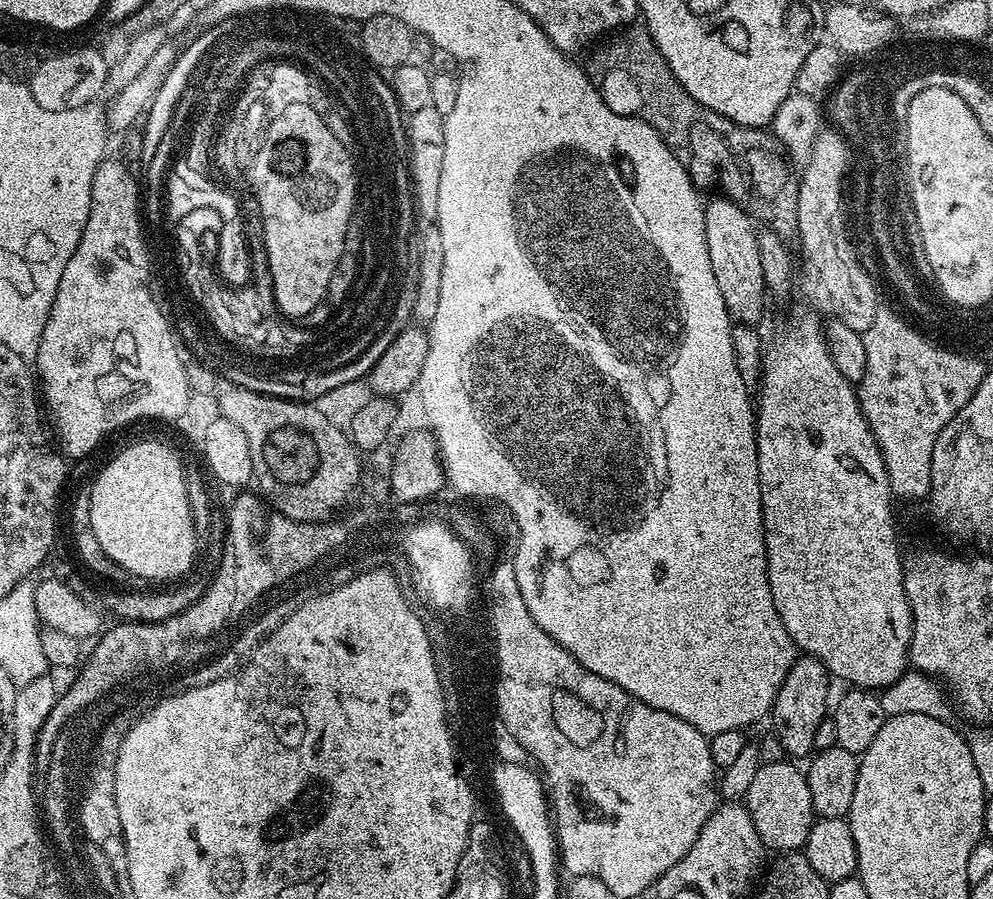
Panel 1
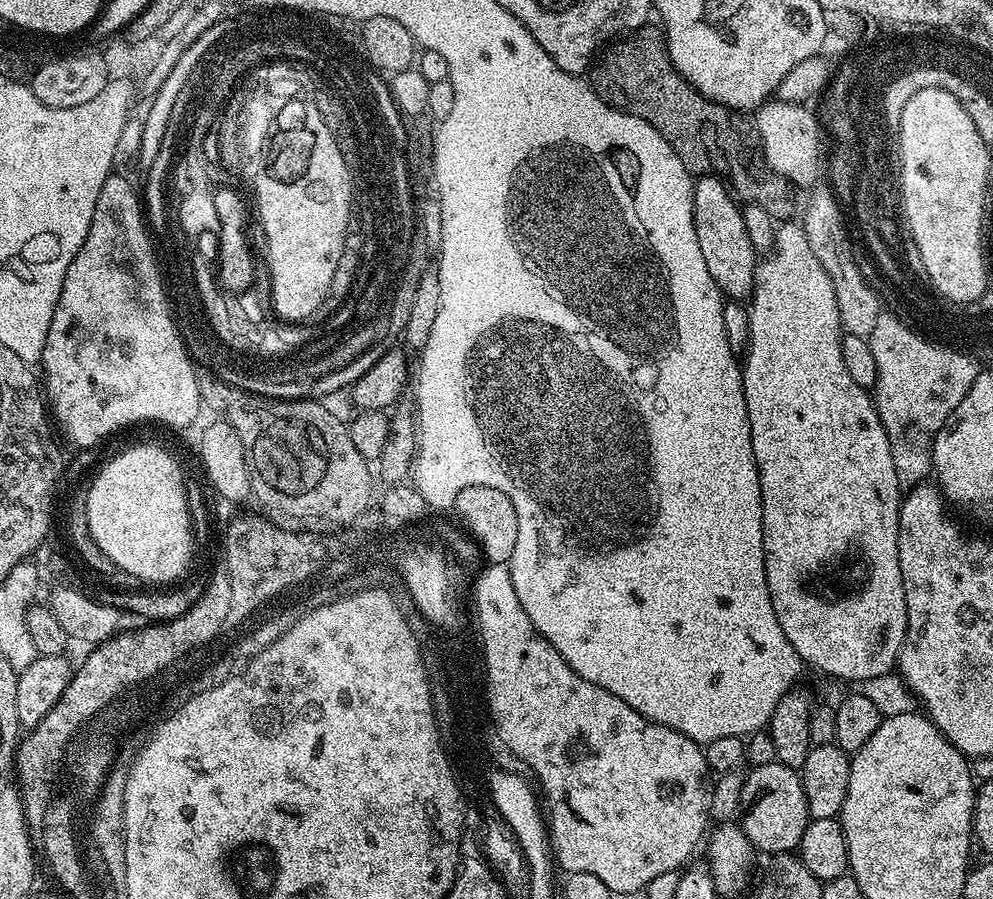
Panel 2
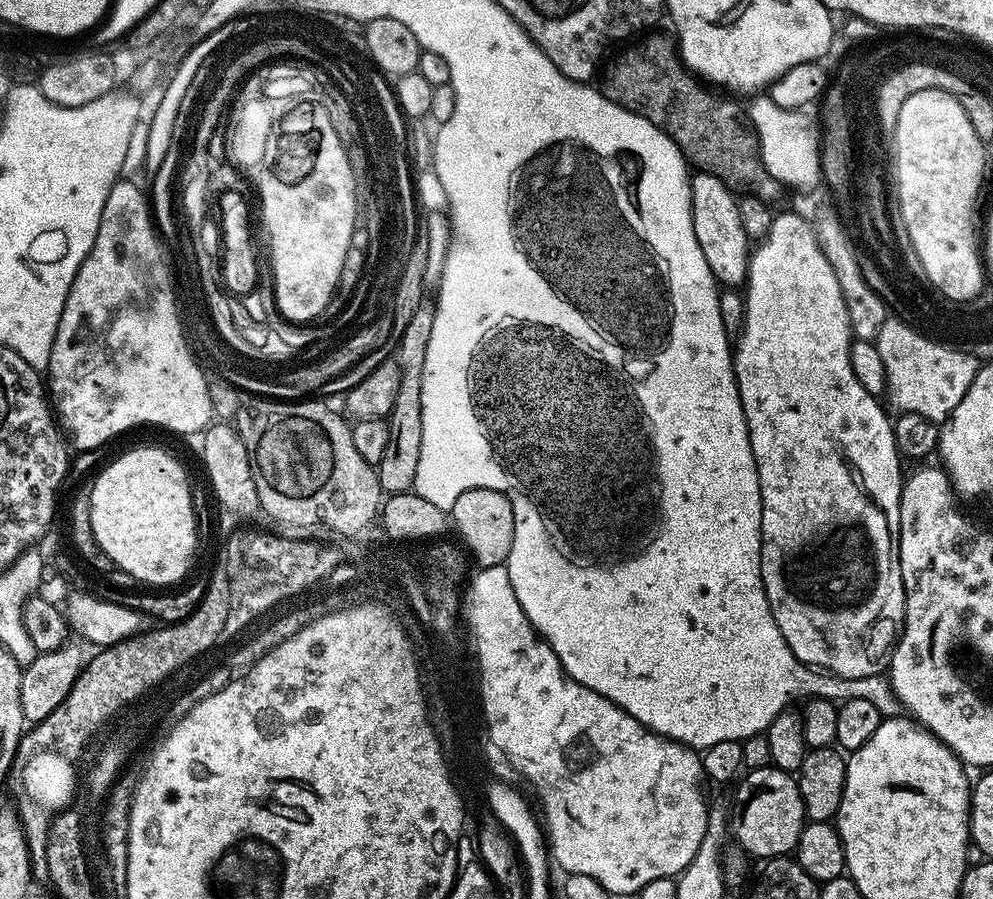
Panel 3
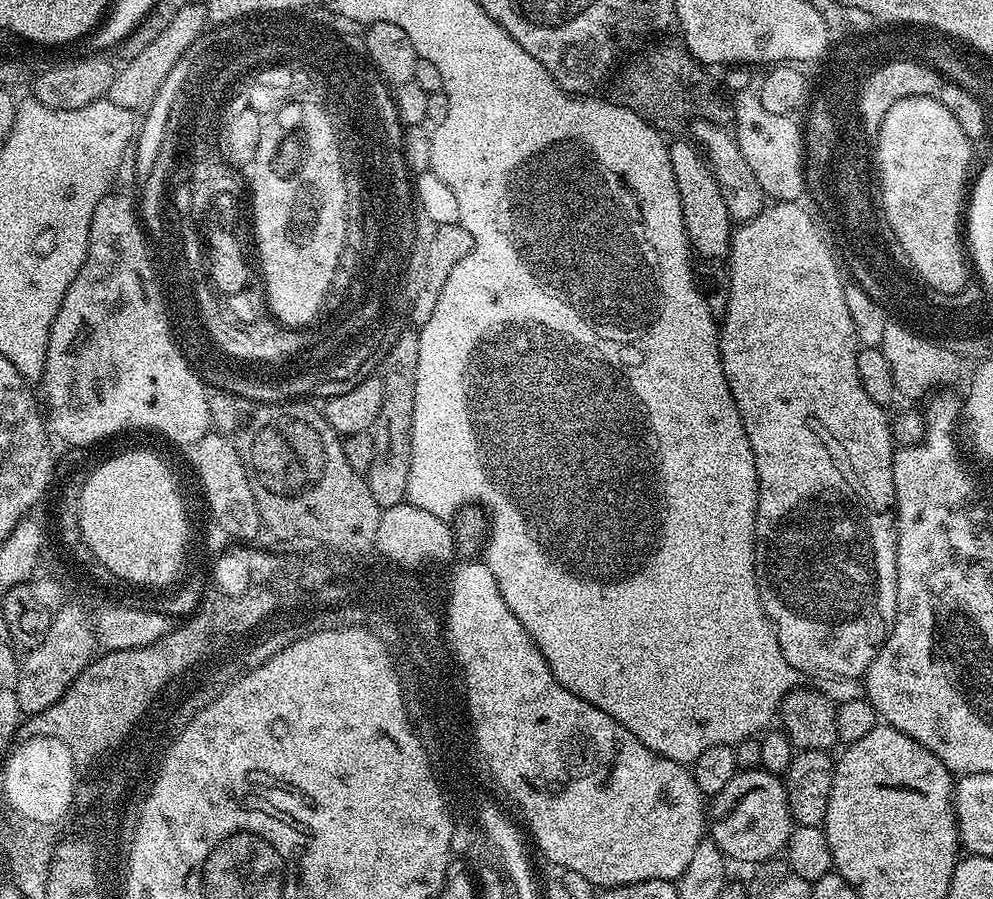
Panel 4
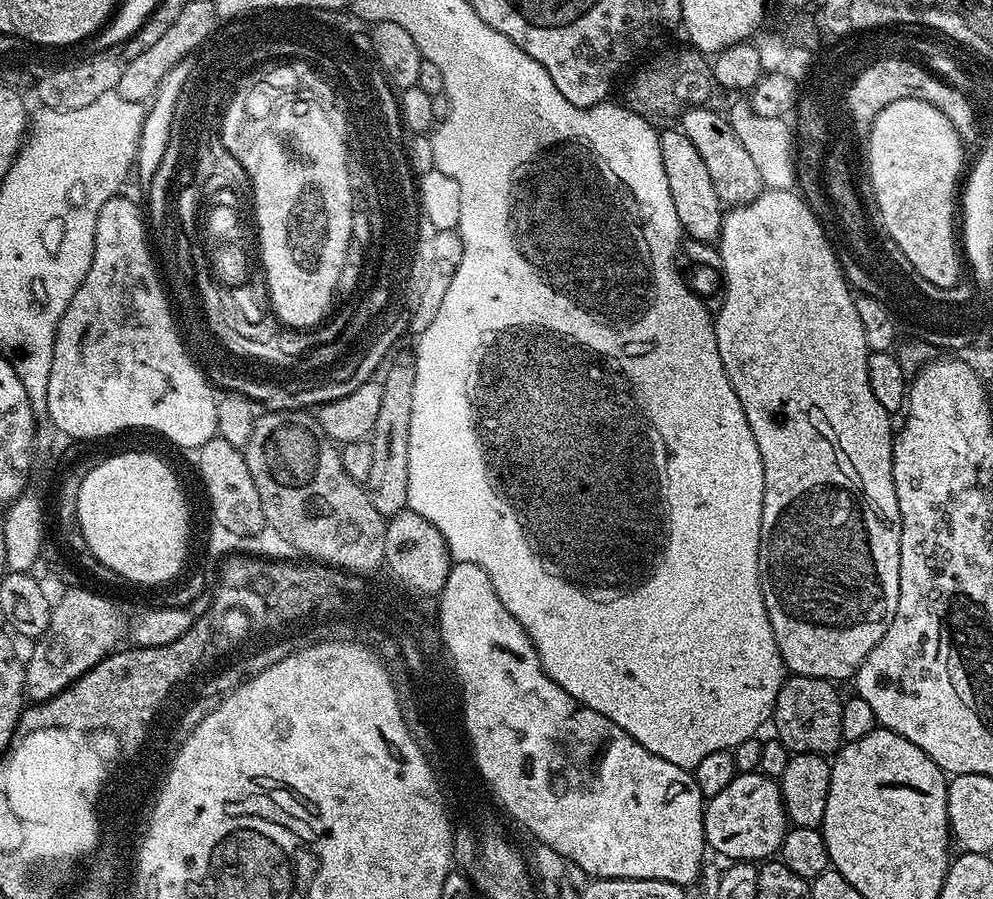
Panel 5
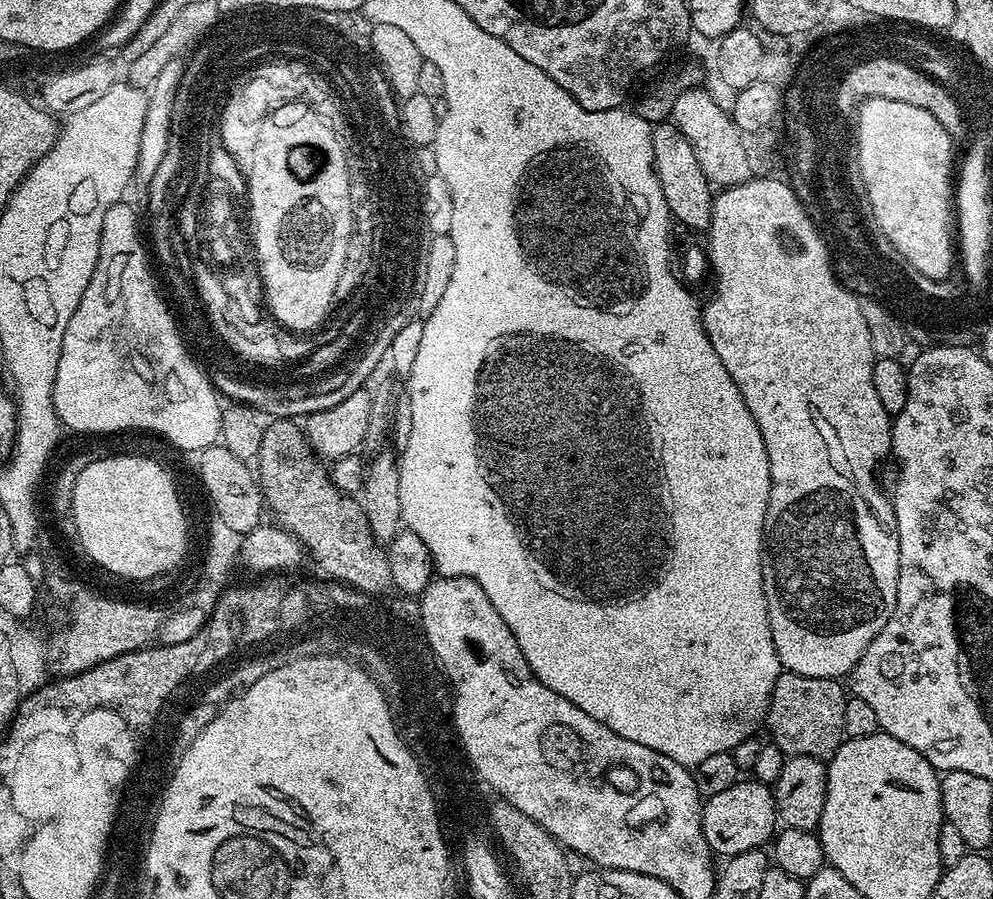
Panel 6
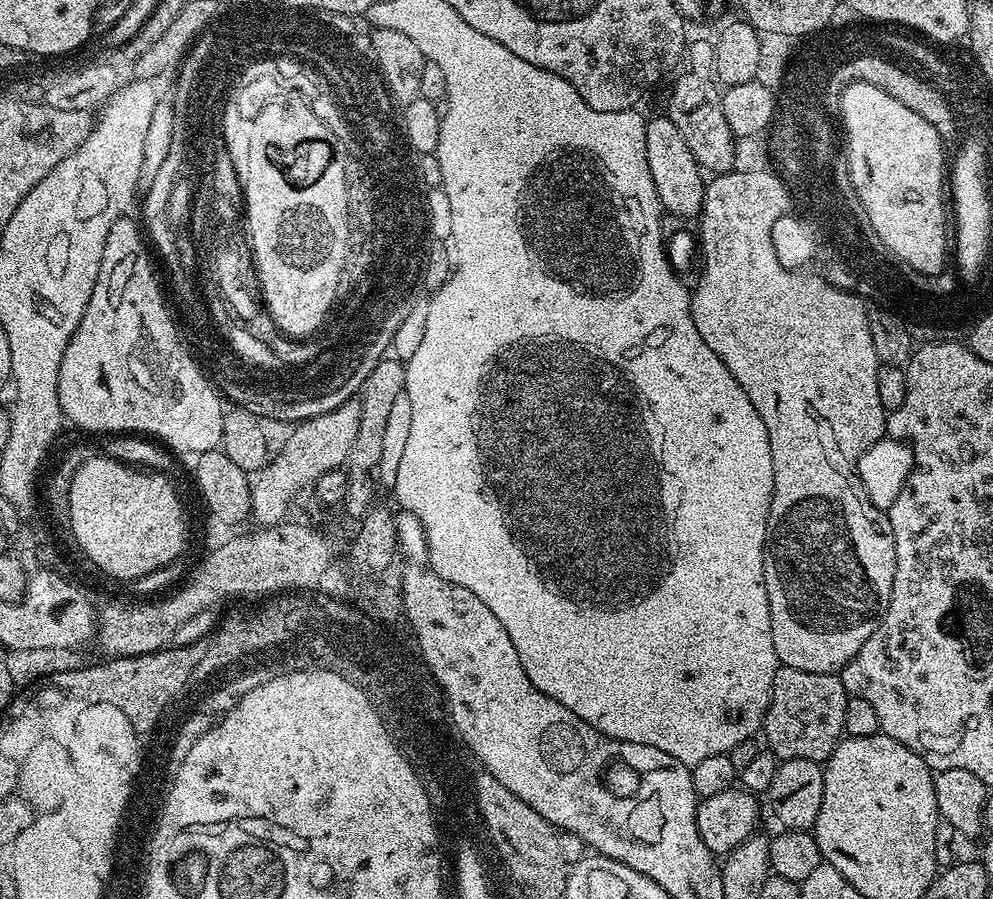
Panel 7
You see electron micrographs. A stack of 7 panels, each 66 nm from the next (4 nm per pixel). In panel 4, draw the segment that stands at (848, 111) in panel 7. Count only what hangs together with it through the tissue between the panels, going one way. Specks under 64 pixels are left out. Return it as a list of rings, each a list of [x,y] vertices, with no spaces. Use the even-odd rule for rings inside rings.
[[[908,98],[903,103],[897,103],[884,119],[880,161],[880,181],[888,200],[882,207],[882,215],[888,219],[887,227],[909,254],[914,270],[937,291],[960,292],[967,288],[970,284],[970,264],[962,239],[962,217],[966,212],[966,189],[970,184],[968,167],[972,168],[974,164],[974,147],[962,126],[958,126],[958,118],[954,118],[954,114],[950,114],[950,110],[946,110],[946,106],[934,98]]]

